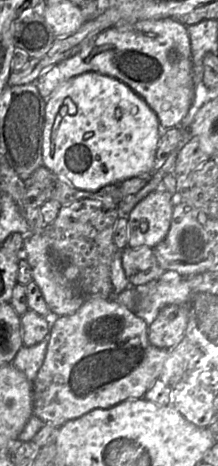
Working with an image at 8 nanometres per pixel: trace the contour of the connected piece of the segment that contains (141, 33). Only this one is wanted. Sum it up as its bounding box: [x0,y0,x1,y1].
[35,18,194,129]

